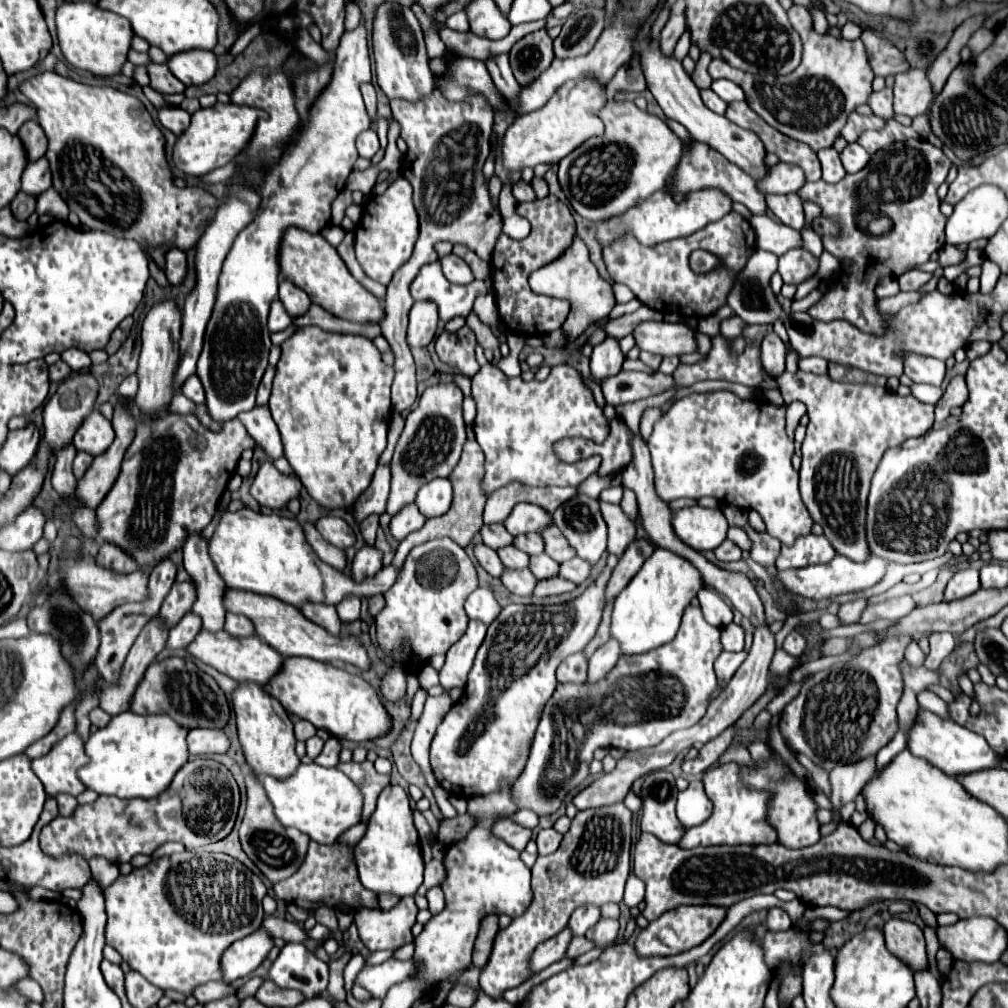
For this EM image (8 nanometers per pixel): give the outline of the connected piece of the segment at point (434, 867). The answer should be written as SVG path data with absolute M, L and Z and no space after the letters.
M432 859L430 863L426 863L424 882L422 883L422 887L419 887L417 894L424 896L430 887L440 885L444 881L444 877L446 877L446 869L444 869L442 861L440 859Z

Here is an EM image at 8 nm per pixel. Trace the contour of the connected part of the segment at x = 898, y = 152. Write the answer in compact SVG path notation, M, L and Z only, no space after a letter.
M908 139L904 143L894 143L888 149L880 149L878 153L872 155L868 165L854 173L846 175L840 183L830 185L824 181L814 181L806 183L804 189L800 189L802 199L810 199L822 207L824 217L838 219L842 225L842 235L840 237L824 237L824 249L836 255L838 259L850 259L852 265L842 271L834 287L822 295L822 299L808 309L808 313L818 319L818 321L836 321L844 319L852 323L854 327L862 329L864 333L870 335L882 335L886 333L890 325L892 313L880 313L876 307L876 293L874 287L878 283L880 275L900 275L902 271L910 269L912 265L926 263L934 251L938 251L945 244L946 217L940 213L940 199L938 199L938 187L946 181L948 169L950 169L950 159L930 145L928 141L918 141L918 139Z

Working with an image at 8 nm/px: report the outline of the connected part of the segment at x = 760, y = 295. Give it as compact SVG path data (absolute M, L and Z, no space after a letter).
M756 249L754 255L748 259L746 267L738 273L736 283L728 295L728 305L736 311L738 317L742 317L746 323L774 323L778 317L786 321L786 325L790 323L778 303L778 297L772 293L770 289L770 277L772 273L778 269L778 257L774 253L768 251L760 251Z

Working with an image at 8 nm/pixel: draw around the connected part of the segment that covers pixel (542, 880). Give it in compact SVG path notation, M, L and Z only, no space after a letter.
M624 803L576 813L560 843L560 849L552 855L538 857L532 867L534 901L530 909L522 917L516 917L506 929L498 931L490 959L480 975L480 987L484 993L500 999L502 991L528 981L534 975L530 971L532 951L536 945L560 933L560 929L568 925L568 919L578 905L594 903L600 907L608 901L622 901L624 885L630 873L630 829L632 811L626 809Z

